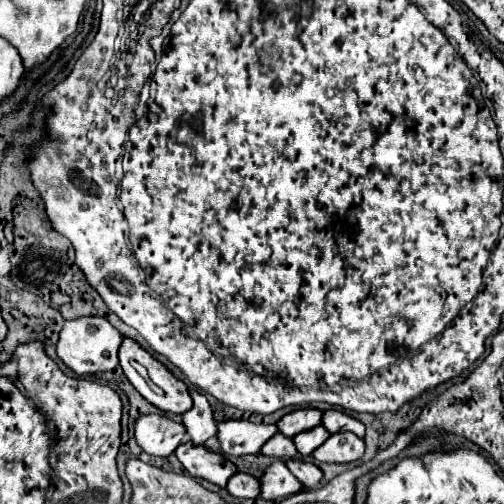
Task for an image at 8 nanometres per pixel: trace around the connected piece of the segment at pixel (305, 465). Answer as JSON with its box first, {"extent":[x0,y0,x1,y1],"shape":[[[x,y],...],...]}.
{"extent":[284,459,322,489],"shape":[[[288,459],[284,461],[284,465],[290,469],[290,473],[306,487],[306,489],[312,489],[320,483],[322,479],[322,471],[310,463],[310,461],[304,461],[304,459]]]}

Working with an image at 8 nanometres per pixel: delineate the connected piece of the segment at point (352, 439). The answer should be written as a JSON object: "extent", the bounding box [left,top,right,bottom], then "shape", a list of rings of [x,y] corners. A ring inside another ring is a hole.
{"extent":[312,433,364,463],"shape":[[[352,433],[330,435],[312,457],[322,463],[352,463],[364,455],[364,441]]]}

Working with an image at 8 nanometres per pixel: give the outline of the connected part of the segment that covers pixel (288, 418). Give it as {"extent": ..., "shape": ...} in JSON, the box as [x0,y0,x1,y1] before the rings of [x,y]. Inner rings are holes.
{"extent":[276,409,322,437],"shape":[[[296,409],[288,415],[284,415],[276,423],[276,427],[280,429],[282,435],[292,437],[292,435],[298,435],[300,431],[308,431],[308,429],[320,425],[320,415],[322,413],[318,409]]]}

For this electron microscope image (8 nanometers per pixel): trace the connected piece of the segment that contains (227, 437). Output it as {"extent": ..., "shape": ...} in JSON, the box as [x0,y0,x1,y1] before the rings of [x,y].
{"extent":[216,419,278,455],"shape":[[[230,419],[216,425],[216,439],[226,455],[254,455],[260,453],[264,439],[270,439],[278,429],[274,425],[258,425],[246,419]]]}

